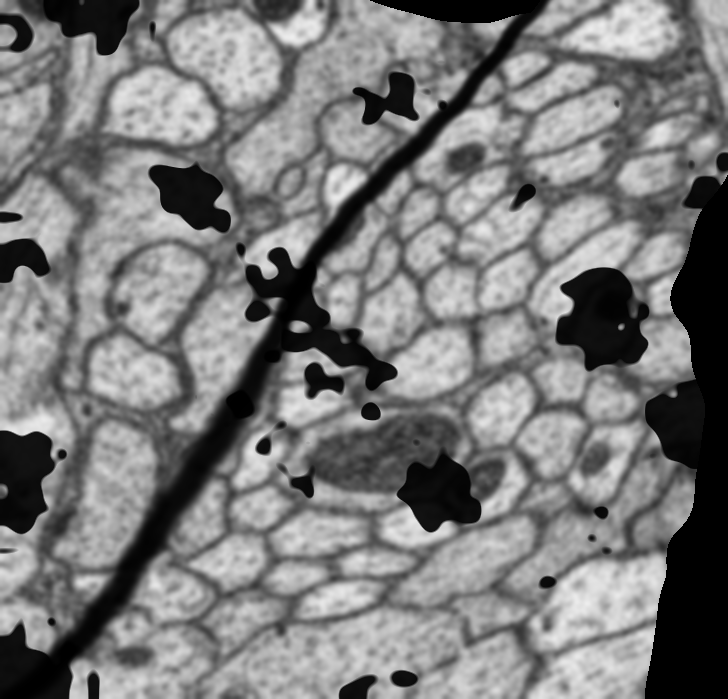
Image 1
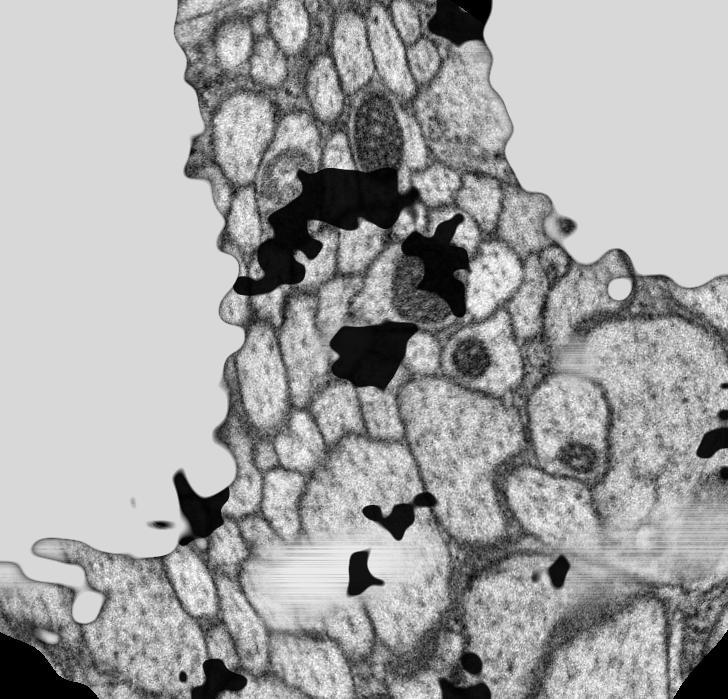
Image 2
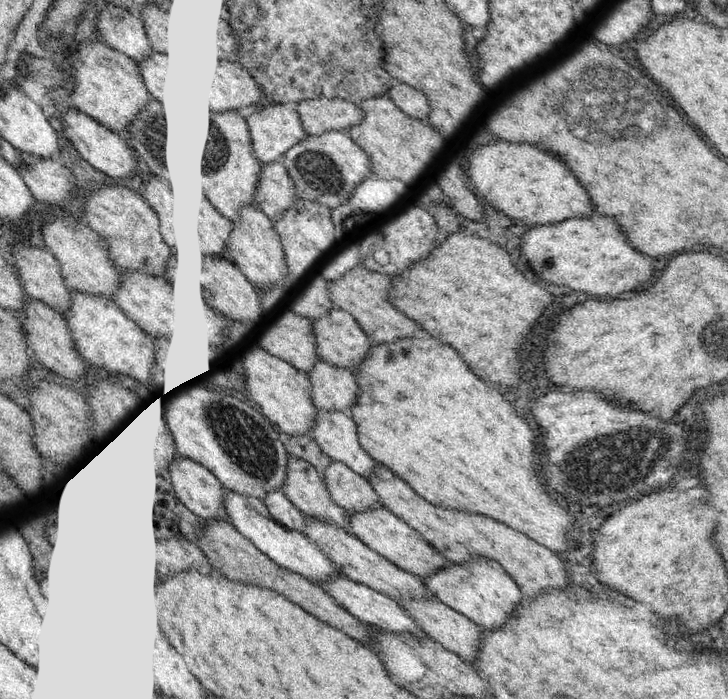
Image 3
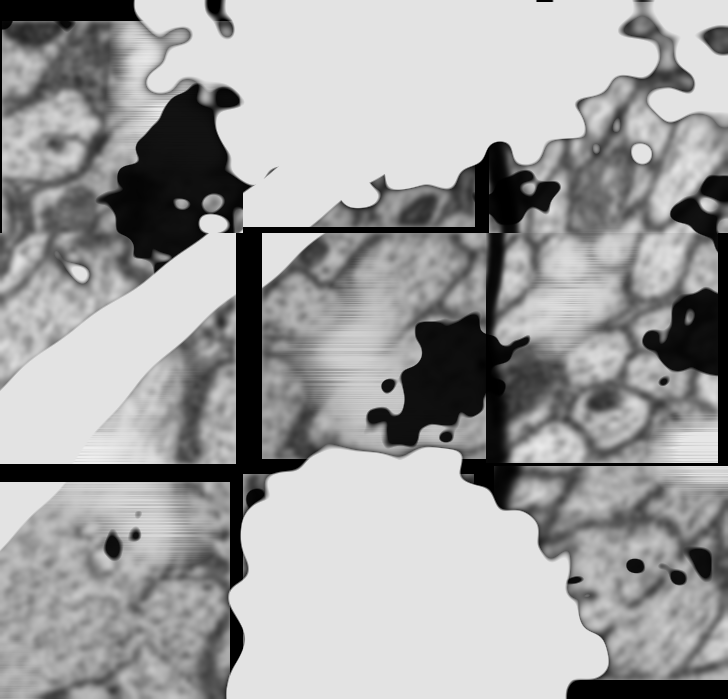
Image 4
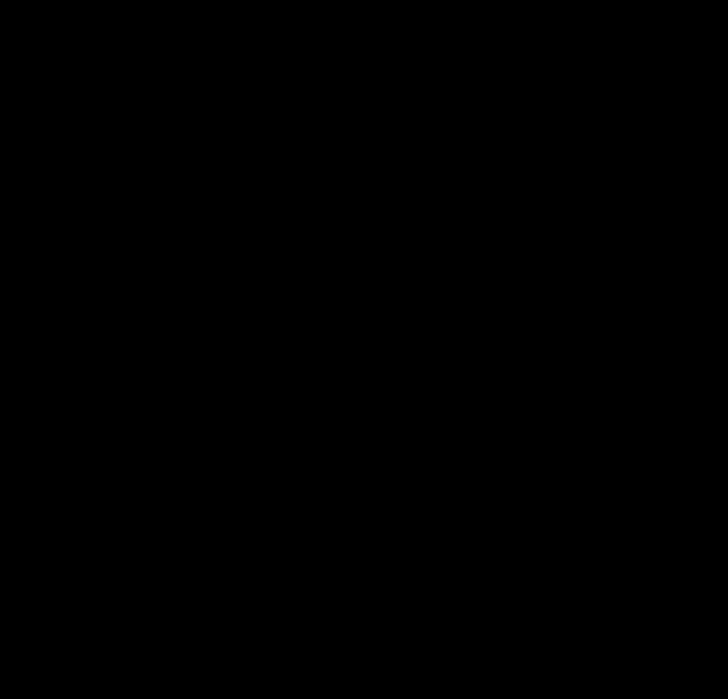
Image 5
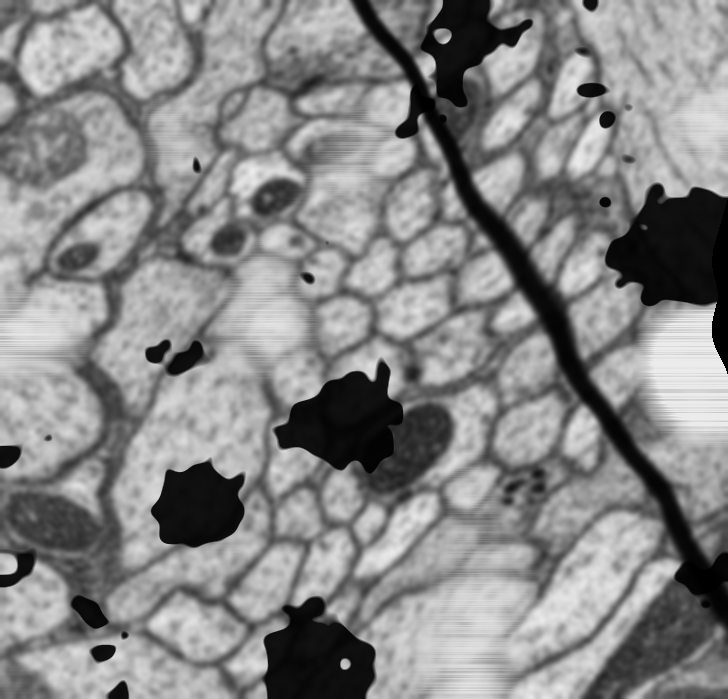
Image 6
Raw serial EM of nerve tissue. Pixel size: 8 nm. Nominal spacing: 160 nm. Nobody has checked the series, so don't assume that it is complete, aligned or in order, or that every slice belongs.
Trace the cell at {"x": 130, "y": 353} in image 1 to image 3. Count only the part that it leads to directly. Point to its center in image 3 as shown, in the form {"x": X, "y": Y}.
{"x": 587, "y": 254}

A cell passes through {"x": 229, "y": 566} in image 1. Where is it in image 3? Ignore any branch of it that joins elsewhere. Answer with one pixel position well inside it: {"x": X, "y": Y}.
{"x": 389, "y": 536}

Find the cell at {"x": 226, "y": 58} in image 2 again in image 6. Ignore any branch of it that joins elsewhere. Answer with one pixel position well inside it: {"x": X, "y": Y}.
{"x": 593, "y": 143}

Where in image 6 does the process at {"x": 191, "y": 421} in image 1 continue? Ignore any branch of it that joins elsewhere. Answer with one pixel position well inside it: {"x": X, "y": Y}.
{"x": 165, "y": 308}

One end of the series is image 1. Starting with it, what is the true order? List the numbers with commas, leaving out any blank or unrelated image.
1, 4, 2, 6, 3

